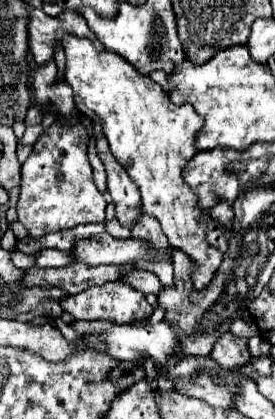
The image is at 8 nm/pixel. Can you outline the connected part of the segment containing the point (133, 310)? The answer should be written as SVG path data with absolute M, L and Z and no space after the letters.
M107 282L103 286L91 286L79 294L69 294L61 298L61 308L69 312L75 320L107 320L113 324L131 324L153 312L145 294L123 282Z

